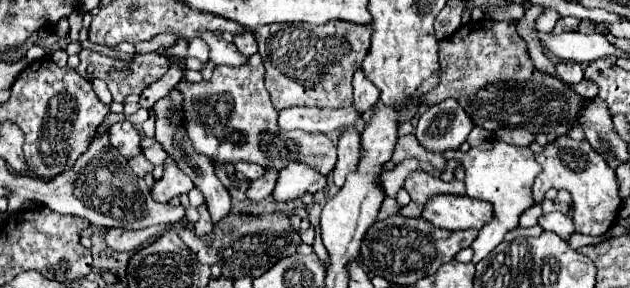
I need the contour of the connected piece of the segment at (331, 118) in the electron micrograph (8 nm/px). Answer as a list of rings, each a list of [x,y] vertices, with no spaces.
[[[291,106],[279,112],[279,126],[283,130],[305,130],[305,132],[331,132],[355,126],[361,118],[359,112],[353,112],[353,106],[347,108],[299,108]]]

